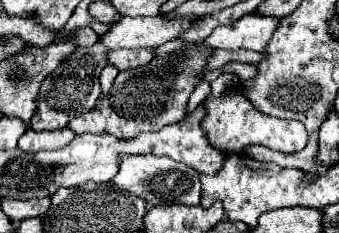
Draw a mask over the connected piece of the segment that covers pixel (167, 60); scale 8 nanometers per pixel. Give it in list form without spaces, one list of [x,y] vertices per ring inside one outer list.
[[[206,41],[186,43],[178,53],[154,57],[150,63],[134,69],[120,71],[112,89],[98,101],[96,115],[80,115],[70,121],[70,129],[80,133],[112,133],[118,137],[134,137],[144,131],[158,131],[170,123],[178,123],[186,117],[186,107],[192,91],[200,83],[198,75],[206,67],[206,59],[214,47],[208,47]]]

